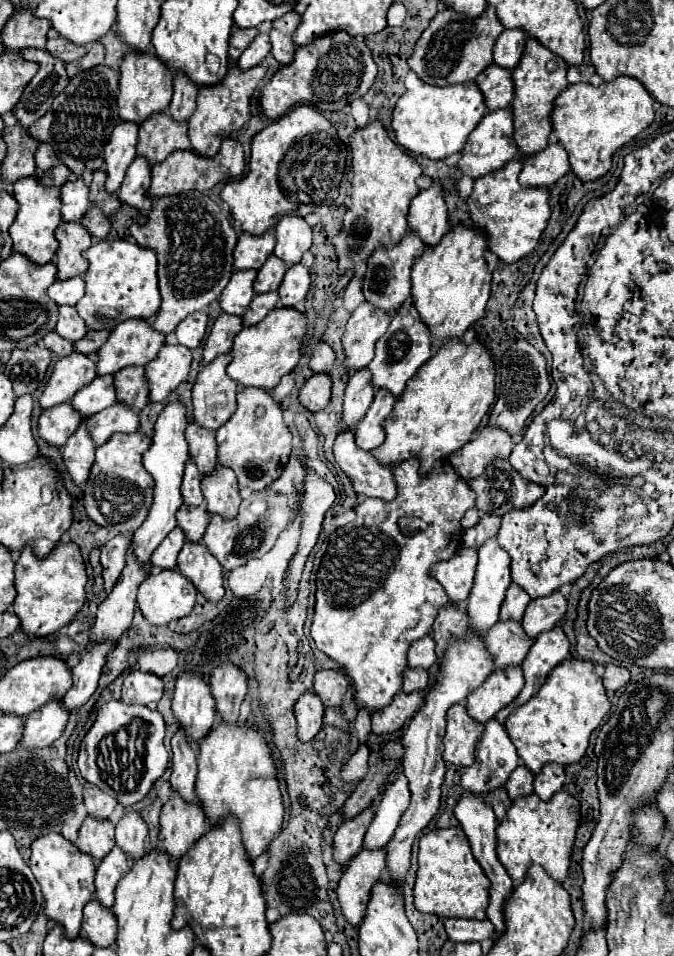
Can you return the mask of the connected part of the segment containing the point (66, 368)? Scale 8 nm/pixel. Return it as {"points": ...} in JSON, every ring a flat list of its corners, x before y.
{"points":[[71,353,69,357,61,357,55,363,53,375,39,397,43,409,69,401,83,385,91,383,97,377,97,359,95,355]]}

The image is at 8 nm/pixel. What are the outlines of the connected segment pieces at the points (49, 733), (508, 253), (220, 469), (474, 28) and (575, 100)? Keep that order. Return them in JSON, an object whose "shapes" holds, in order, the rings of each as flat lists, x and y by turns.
{"shapes":[[[61,699,59,701,49,701,49,705,43,705,41,709,33,711,25,719,25,731,23,731,23,747,33,749,33,747,47,747,55,739,61,737,69,723,71,713,65,715]],[[521,159,507,161,495,173,487,173,487,177,477,177,473,193,467,199,471,221,481,227,489,235,489,249,499,255,501,261,519,261,527,253,531,253,549,221,549,189,523,187,519,183]],[[217,465,213,473,209,473,209,477,203,477,201,489,207,501,207,511,211,515,219,513,229,519,237,515,241,495,239,495,237,477,229,467]],[[487,5,483,15,475,19,469,19,467,15,453,9,439,11,417,41,409,57,409,67,429,85,445,87,475,81,475,77,485,67,489,67,489,63,493,63,493,45,503,29,505,27,501,25,501,21,497,21,497,13,493,13,493,5]],[[617,77,617,81,601,83,599,87,591,83,569,85,555,99,551,121,557,139,569,153,571,171,583,181,605,175,613,153,653,123,653,105,653,97,649,97,649,91,635,77]]]}

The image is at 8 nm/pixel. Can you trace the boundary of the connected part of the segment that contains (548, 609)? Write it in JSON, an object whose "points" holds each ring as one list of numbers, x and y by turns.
{"points":[[555,591,549,597,533,599,527,605,521,625,527,637,535,639,539,633,553,629,565,617,565,611,567,611,567,599,561,595,561,591]]}

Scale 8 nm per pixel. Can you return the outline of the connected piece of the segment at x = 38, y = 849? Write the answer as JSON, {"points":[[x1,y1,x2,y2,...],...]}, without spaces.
{"points":[[49,833,33,841,29,867,37,877,45,895,45,913,65,927,65,935,75,939,81,931,83,907,95,893,95,861,87,853,81,853,75,843,67,841,61,833]]}

